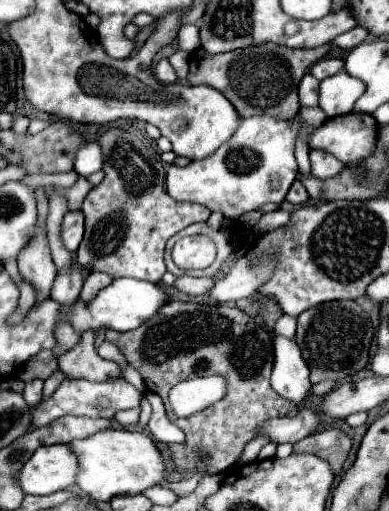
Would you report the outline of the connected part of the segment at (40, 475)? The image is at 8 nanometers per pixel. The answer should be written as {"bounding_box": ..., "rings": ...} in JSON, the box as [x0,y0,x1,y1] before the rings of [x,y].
{"bounding_box":[17,444,77,494],"rings":[[[67,444],[41,446],[17,472],[25,494],[53,494],[75,484],[77,460]]]}

